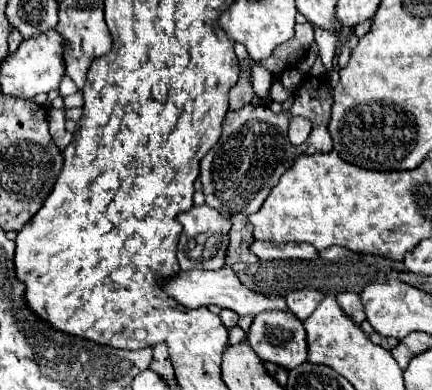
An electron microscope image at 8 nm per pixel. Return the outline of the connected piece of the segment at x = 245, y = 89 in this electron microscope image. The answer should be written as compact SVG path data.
M241 66L241 76L235 88L231 90L231 110L239 110L241 106L249 104L253 98L253 86L251 86L251 66L243 68Z

